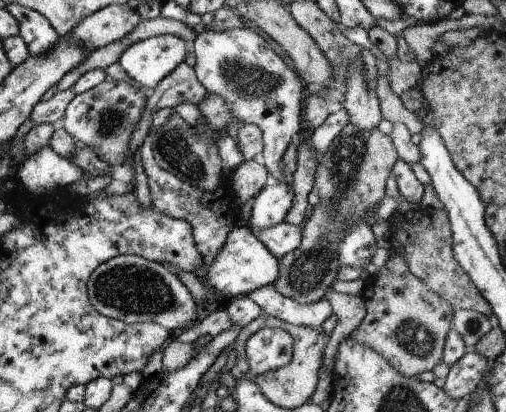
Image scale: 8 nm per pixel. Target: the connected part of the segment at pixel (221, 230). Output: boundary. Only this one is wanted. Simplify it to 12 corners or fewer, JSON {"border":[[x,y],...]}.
{"border":[[170,108],[150,114],[139,148],[150,207],[190,225],[207,268],[245,210],[222,177],[213,191],[183,183],[154,162],[150,134]]}

